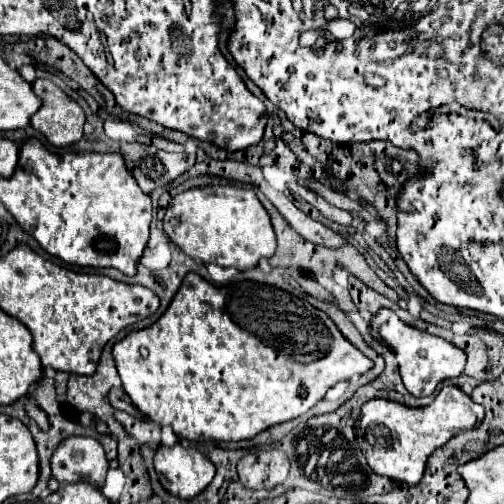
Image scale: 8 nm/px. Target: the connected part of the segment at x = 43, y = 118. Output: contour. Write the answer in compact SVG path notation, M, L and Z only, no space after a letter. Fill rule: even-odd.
M46 78L34 80L32 88L42 100L42 106L32 116L30 124L54 146L70 146L80 142L84 134L84 110Z

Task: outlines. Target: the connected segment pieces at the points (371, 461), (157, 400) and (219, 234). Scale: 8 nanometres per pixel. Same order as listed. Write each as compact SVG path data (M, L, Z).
M444 386L434 398L434 402L422 408L408 408L404 404L384 398L368 400L362 406L356 440L368 460L368 466L376 474L414 486L422 480L426 460L436 448L440 448L464 430L478 428L482 420L484 408L480 404L476 404L458 386Z
M188 272L168 310L144 330L114 344L112 356L132 404L160 426L172 426L178 438L238 442L266 428L306 414L338 382L368 372L374 362L352 346L330 316L310 302L260 282L210 284Z
M190 188L178 194L166 208L164 230L184 254L200 258L202 262L216 262L224 268L234 266L248 270L254 268L260 258L270 258L276 252L276 234L270 216L254 190L248 188Z

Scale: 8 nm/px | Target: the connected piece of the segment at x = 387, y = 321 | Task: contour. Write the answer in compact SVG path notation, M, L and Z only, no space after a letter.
M382 308L374 316L370 330L376 338L382 338L396 352L402 382L412 396L430 396L442 380L462 376L462 372L464 372L466 354L460 348L456 348L454 344L450 344L438 336L432 336L428 332L422 332L418 328L404 324L392 310Z

